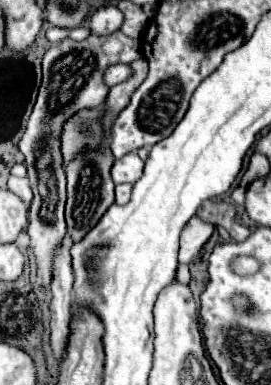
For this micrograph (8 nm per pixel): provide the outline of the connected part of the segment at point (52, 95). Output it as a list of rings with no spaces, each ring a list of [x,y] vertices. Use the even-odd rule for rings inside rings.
[[[116,31],[108,37],[86,37],[84,41],[76,43],[70,37],[64,41],[52,45],[44,59],[42,59],[42,85],[40,93],[34,105],[34,111],[28,119],[28,127],[18,143],[20,153],[26,159],[28,167],[28,179],[30,187],[34,191],[32,207],[30,207],[30,247],[36,255],[38,263],[38,285],[48,293],[52,271],[50,271],[50,259],[54,255],[54,247],[58,247],[58,239],[66,233],[66,221],[64,221],[64,203],[66,203],[66,175],[62,165],[62,153],[60,153],[60,135],[64,123],[82,109],[98,107],[106,101],[106,93],[110,91],[102,83],[102,75],[106,67],[114,63],[132,63],[134,59],[142,57],[140,53],[140,41],[124,35],[122,31]]]

